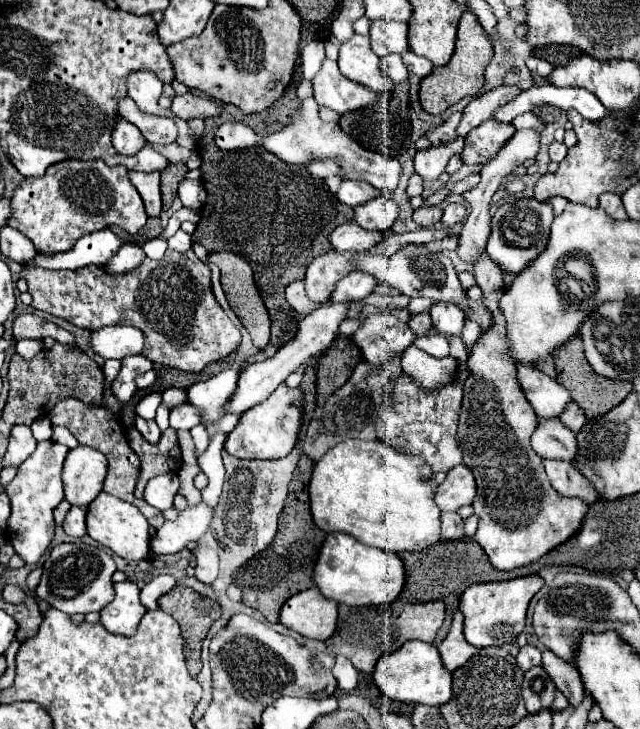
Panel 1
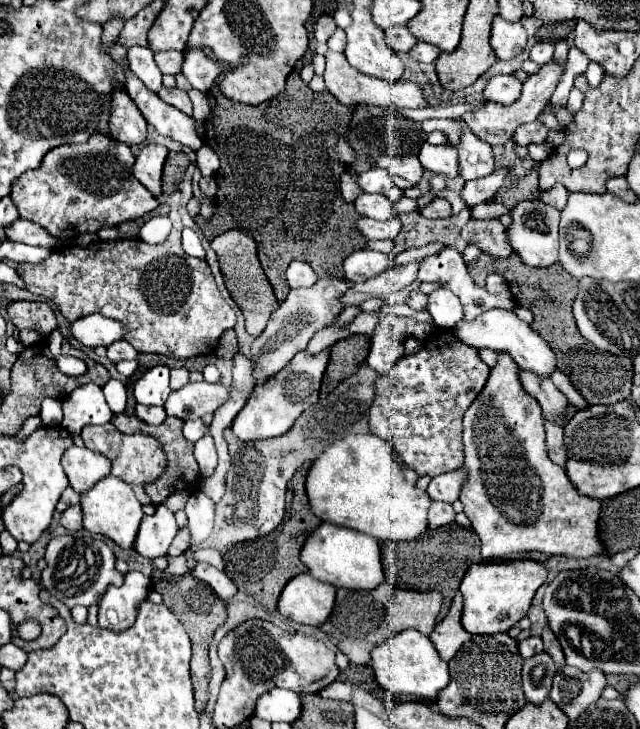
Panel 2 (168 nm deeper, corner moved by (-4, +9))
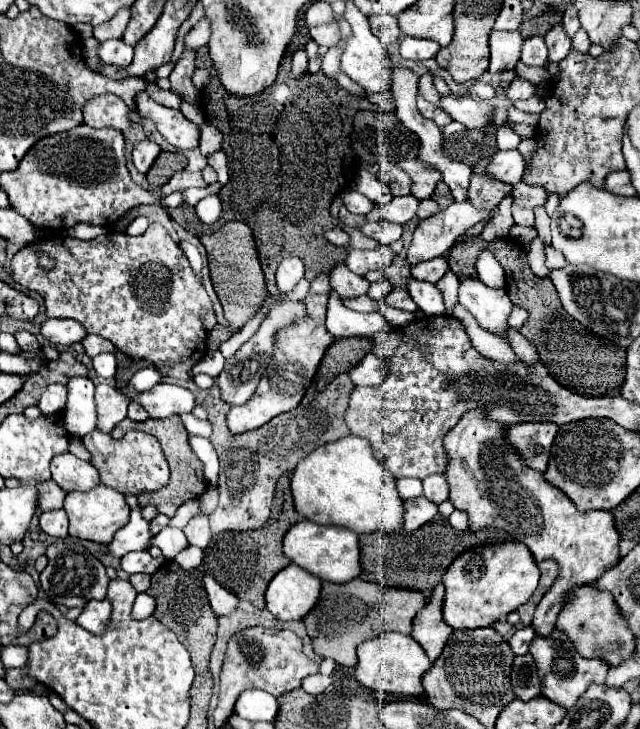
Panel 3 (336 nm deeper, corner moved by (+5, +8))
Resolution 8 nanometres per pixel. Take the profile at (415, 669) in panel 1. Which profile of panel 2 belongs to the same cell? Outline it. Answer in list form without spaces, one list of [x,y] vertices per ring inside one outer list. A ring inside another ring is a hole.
[[[403,630],[391,636],[387,642],[375,646],[371,650],[371,668],[375,672],[377,682],[383,688],[395,694],[413,694],[429,700],[435,700],[435,696],[439,694],[439,688],[445,688],[449,680],[447,662],[439,658],[429,636],[423,636],[417,630]]]

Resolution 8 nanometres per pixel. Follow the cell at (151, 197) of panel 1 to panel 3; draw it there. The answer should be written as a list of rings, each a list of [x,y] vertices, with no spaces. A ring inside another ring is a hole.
[[[144,139],[144,141],[136,143],[136,145],[134,145],[134,151],[132,151],[134,165],[136,165],[136,169],[138,169],[142,175],[146,175],[146,173],[150,171],[152,163],[156,161],[158,155],[160,155],[160,147],[158,147],[154,141],[150,141],[150,139]]]

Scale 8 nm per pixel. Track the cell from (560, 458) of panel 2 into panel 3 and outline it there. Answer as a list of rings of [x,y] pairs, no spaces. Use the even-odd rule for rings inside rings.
[[[518,423],[508,427],[508,439],[516,451],[522,453],[526,463],[538,471],[546,471],[550,447],[558,433],[554,423]]]

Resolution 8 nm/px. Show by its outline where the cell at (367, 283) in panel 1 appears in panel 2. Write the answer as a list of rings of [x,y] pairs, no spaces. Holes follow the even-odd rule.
[[[357,250],[349,254],[343,262],[345,278],[349,282],[365,282],[381,272],[385,272],[391,266],[391,260],[387,254],[373,252],[373,250]]]

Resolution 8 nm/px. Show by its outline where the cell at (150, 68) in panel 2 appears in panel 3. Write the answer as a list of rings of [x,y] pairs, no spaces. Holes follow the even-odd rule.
[[[112,39],[112,41],[104,41],[98,49],[100,61],[102,63],[112,63],[112,65],[120,65],[120,67],[128,67],[132,63],[132,47],[128,47],[124,41],[120,39]]]

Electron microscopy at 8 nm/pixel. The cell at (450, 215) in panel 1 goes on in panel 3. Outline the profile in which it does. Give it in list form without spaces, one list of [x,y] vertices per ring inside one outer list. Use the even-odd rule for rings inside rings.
[[[498,151],[486,167],[486,177],[516,185],[524,175],[524,161],[518,151]]]

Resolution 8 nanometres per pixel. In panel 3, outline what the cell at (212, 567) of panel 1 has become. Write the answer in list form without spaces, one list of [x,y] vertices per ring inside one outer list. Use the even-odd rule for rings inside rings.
[[[204,573],[204,585],[206,585],[206,593],[210,599],[210,607],[212,611],[220,617],[220,615],[228,615],[236,609],[238,605],[238,597],[230,591],[226,591],[224,587],[220,587],[210,575]]]

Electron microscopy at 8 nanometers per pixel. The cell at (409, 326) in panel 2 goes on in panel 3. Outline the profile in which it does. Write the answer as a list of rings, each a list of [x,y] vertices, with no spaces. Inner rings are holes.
[[[370,351],[360,363],[358,367],[350,369],[350,379],[354,381],[354,385],[380,385],[386,377],[388,369],[384,367],[384,359],[378,357],[374,351]]]

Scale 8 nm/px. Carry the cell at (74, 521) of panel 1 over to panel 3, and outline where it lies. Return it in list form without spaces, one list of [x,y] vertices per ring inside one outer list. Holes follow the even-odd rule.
[[[64,509],[48,511],[40,515],[40,529],[52,537],[66,537],[68,535],[68,515]]]

